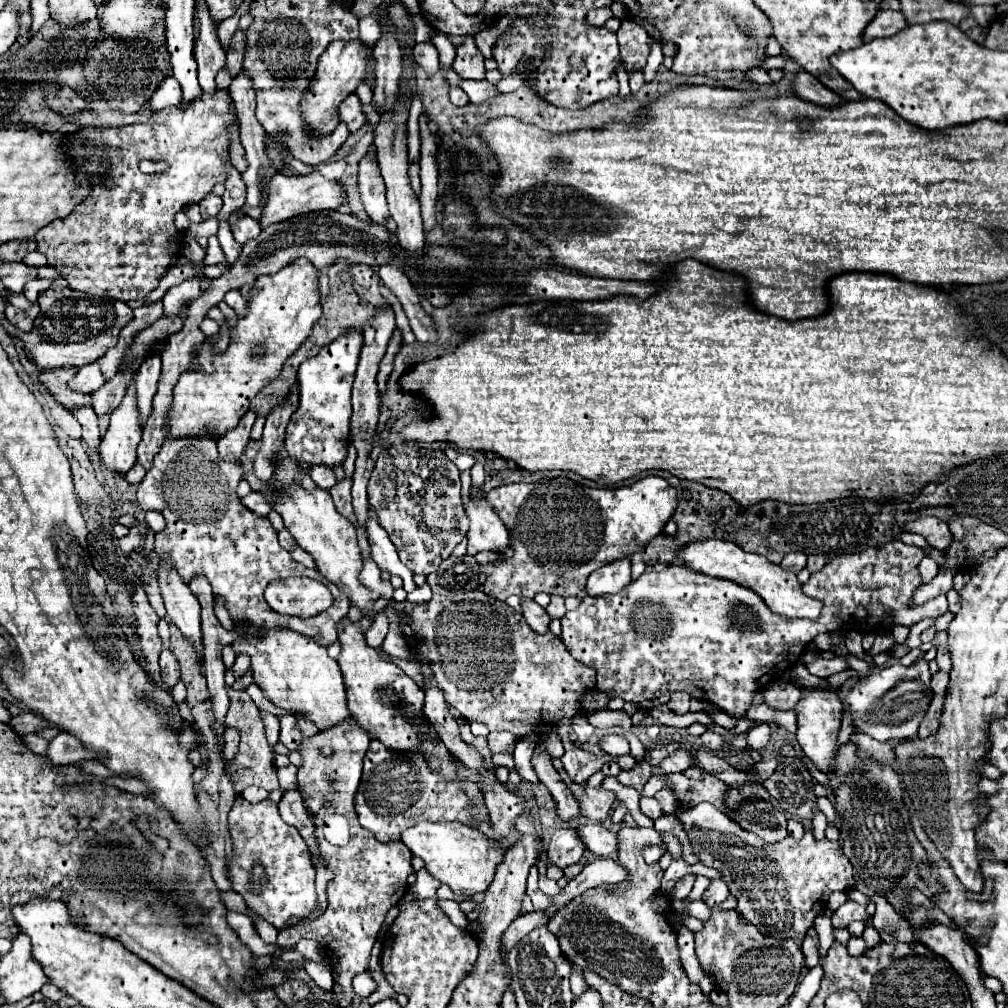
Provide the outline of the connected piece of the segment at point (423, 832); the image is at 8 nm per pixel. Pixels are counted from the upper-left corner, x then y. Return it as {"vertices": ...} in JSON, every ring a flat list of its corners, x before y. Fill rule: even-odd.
{"vertices":[[438,821,438,823,418,823,406,831,402,831,400,841,412,851,412,855,424,861,426,871,446,883,456,895,474,895,486,891,494,879,496,865,502,861,504,849,498,843,490,845,490,839,470,825,462,825,460,821]]}

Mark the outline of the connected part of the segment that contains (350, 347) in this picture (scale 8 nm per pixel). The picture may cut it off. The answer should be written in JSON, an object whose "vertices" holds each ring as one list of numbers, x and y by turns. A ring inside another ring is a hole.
{"vertices":[[346,333,334,341,334,345,326,345,320,349,316,357,304,361,298,371,298,397,300,405,292,415,286,431,285,448,289,456,298,462,311,465,334,467,338,461,346,459,346,439,350,431,350,391,362,349,362,335]]}

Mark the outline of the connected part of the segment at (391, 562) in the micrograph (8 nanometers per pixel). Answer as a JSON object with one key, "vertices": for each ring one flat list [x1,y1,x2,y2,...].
{"vertices":[[370,511,370,519,368,519,368,541,370,541,370,555,376,561,376,565,382,571,388,571,390,575,398,575,404,581,404,591,412,593,416,589,414,583,414,573,400,561,398,551,394,549,392,541,388,539,388,533,378,525,376,515]]}

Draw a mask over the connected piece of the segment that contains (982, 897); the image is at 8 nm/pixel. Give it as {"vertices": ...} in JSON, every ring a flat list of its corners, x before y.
{"vertices":[[985,879,985,886,982,893,976,894,974,892,968,891,966,897,972,901,988,901,992,895,993,881,991,879]]}

